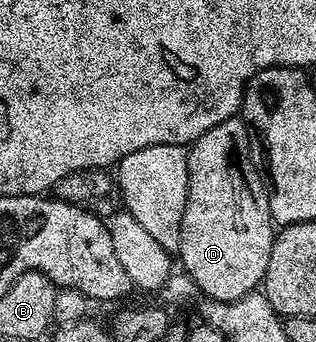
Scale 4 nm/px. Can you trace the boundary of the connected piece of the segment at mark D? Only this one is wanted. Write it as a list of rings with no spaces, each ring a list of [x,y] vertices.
[[[232,116],[196,138],[189,146],[186,158],[188,199],[184,207],[177,256],[182,257],[181,268],[197,283],[199,294],[214,301],[235,301],[255,292],[265,282],[268,255],[272,255],[276,226],[270,218],[267,182],[263,174],[261,177],[254,170],[254,161],[250,158],[250,137],[252,141],[252,133],[246,122]]]

